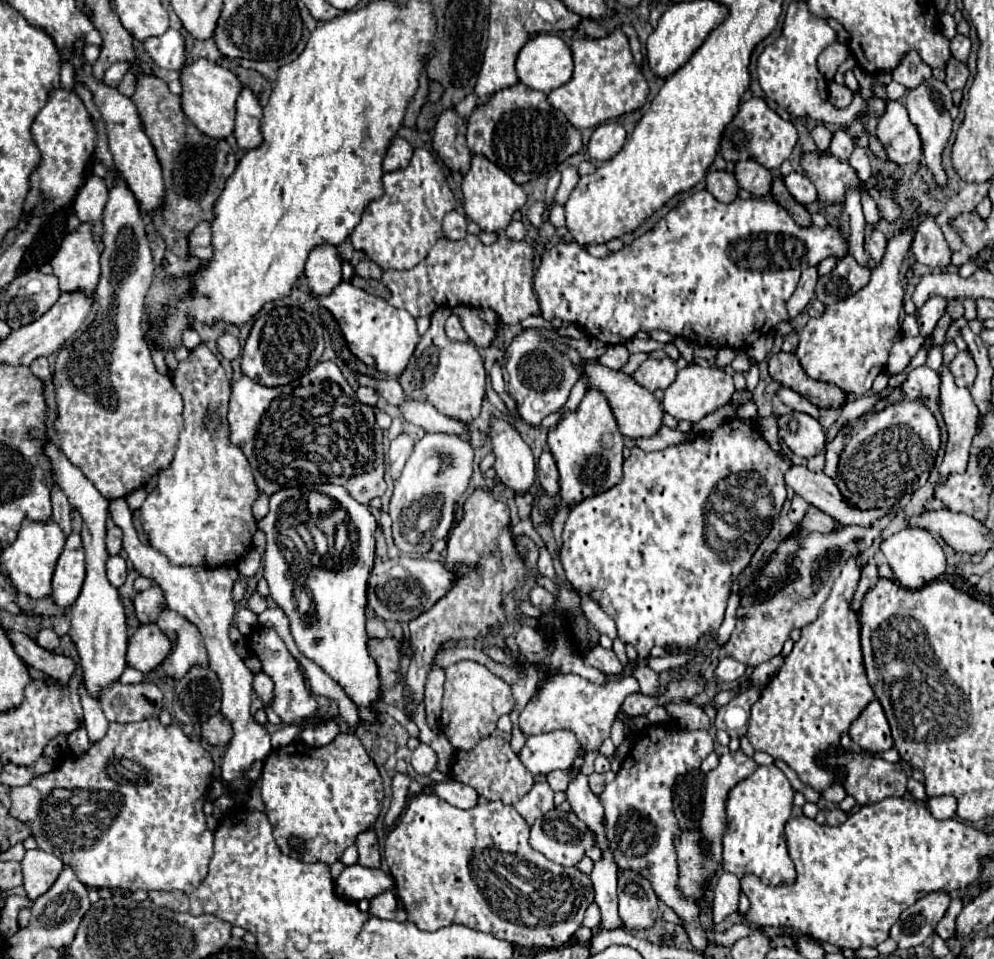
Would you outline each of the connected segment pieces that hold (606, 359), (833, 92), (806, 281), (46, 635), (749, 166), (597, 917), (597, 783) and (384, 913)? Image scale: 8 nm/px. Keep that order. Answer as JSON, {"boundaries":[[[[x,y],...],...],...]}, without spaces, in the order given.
{"boundaries":[[[[611,345],[611,347],[607,349],[607,353],[597,359],[597,363],[599,363],[599,365],[609,363],[611,369],[619,369],[623,363],[627,363],[627,359],[629,359],[629,351],[627,351],[625,345]]],[[[835,81],[829,83],[829,101],[837,109],[845,109],[853,99],[853,91],[849,91],[845,85],[837,85]]],[[[815,267],[805,269],[803,275],[801,275],[801,281],[799,281],[799,285],[795,289],[795,293],[787,301],[787,311],[789,311],[791,319],[795,319],[809,305],[809,301],[815,295],[815,283],[817,283],[817,269]]],[[[41,629],[37,635],[37,643],[47,651],[55,651],[59,647],[59,637],[53,629]]],[[[747,159],[747,161],[737,161],[735,163],[735,179],[739,183],[739,187],[747,189],[749,193],[753,195],[767,195],[771,191],[771,173],[769,169],[765,169],[763,165],[759,165],[757,161],[753,159]]],[[[591,903],[591,905],[587,907],[583,925],[585,925],[585,927],[589,927],[589,929],[597,929],[597,927],[601,925],[601,911],[599,911],[597,903]]],[[[611,770],[604,775],[601,775],[601,773],[593,773],[593,775],[589,775],[589,787],[591,787],[591,791],[595,795],[601,795],[603,789],[605,789],[605,785],[614,781],[615,777],[616,774]]],[[[385,891],[377,897],[373,897],[369,903],[369,913],[379,919],[393,919],[395,911],[397,911],[397,899],[395,899],[393,891]]]]}

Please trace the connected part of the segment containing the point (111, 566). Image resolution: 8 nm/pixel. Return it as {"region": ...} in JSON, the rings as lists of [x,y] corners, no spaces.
{"region":[[[115,555],[107,559],[107,579],[113,587],[121,587],[125,583],[125,559]]]}

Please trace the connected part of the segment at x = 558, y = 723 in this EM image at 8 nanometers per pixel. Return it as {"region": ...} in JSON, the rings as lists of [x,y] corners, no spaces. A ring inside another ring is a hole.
{"region":[[[549,675],[541,681],[535,691],[535,697],[525,705],[519,715],[519,727],[525,735],[549,733],[555,729],[569,729],[577,735],[581,749],[597,749],[609,735],[611,725],[617,717],[617,711],[629,693],[637,693],[637,681],[633,675],[607,681],[603,685],[591,683],[579,675]]]}

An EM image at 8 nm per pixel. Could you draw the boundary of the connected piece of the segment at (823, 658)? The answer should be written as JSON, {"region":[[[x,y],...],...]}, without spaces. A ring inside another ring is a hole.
{"region":[[[851,555],[835,579],[819,617],[801,629],[801,639],[789,657],[785,657],[775,679],[763,689],[759,701],[751,707],[747,735],[755,751],[765,751],[773,759],[785,761],[815,791],[823,791],[835,781],[833,771],[817,763],[817,755],[837,747],[839,735],[875,699],[863,669],[857,615],[849,609],[859,575],[861,567],[857,565],[857,557]]]}

